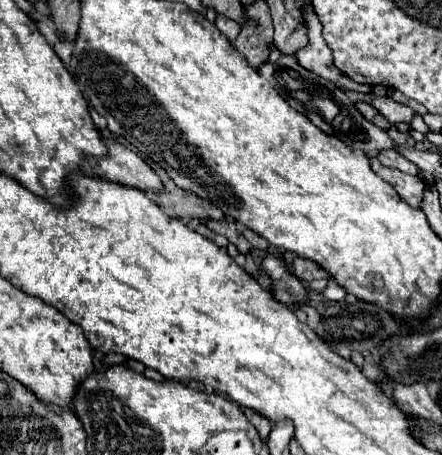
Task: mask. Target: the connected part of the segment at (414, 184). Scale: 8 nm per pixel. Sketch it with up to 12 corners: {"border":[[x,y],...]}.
{"border":[[369,158],[371,168],[393,184],[395,192],[421,210],[425,182]]}

